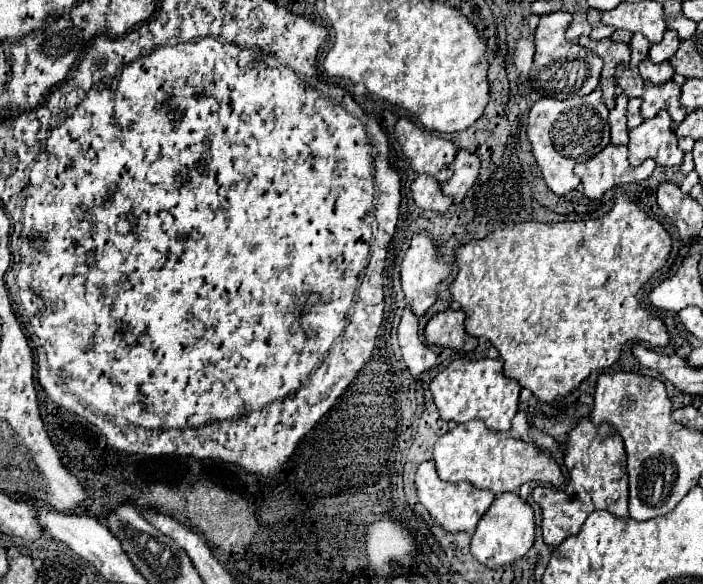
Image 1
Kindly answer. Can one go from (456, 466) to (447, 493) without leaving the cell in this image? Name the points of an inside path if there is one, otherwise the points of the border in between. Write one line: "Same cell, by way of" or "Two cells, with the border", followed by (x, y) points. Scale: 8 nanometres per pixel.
Two cells, with the border (433, 460), (438, 476), (442, 480), (449, 483), (469, 482), (480, 490), (493, 492), (495, 496)

